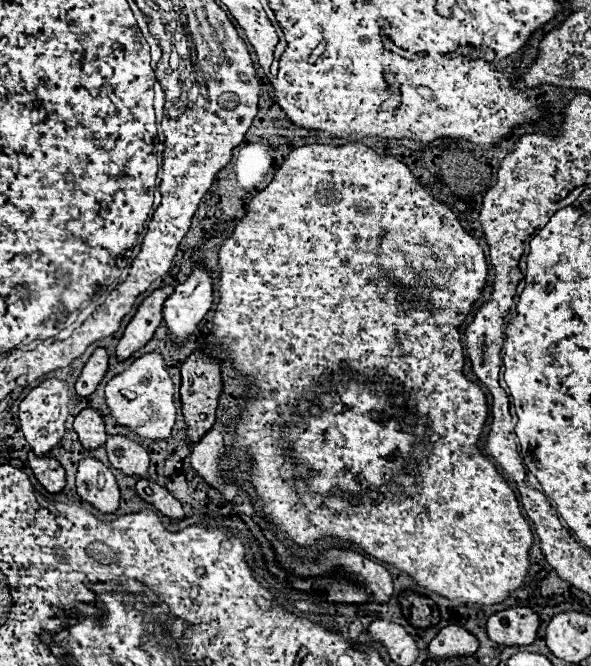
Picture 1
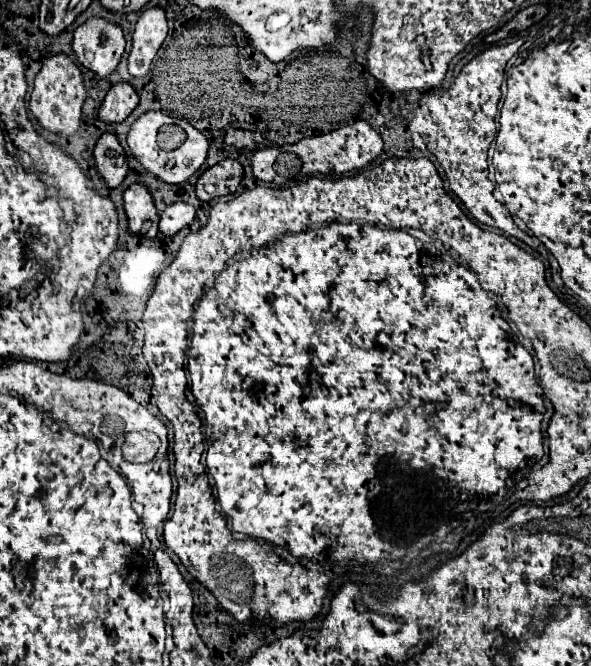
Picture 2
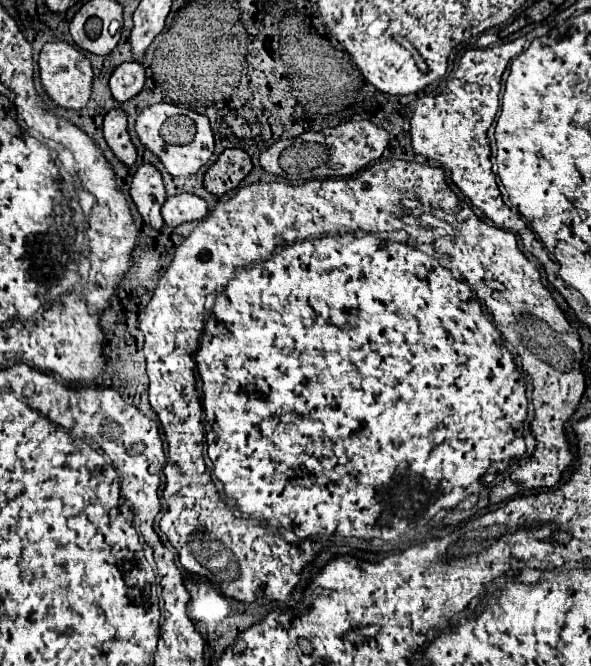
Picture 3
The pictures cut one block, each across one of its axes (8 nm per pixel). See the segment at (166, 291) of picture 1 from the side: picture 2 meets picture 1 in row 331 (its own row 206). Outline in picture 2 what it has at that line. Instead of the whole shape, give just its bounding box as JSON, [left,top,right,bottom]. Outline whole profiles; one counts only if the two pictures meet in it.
[124,182,160,238]

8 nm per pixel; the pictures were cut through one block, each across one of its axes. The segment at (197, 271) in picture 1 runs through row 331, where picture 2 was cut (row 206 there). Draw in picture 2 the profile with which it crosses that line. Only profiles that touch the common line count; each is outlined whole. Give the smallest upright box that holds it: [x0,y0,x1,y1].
[160,202,196,236]

